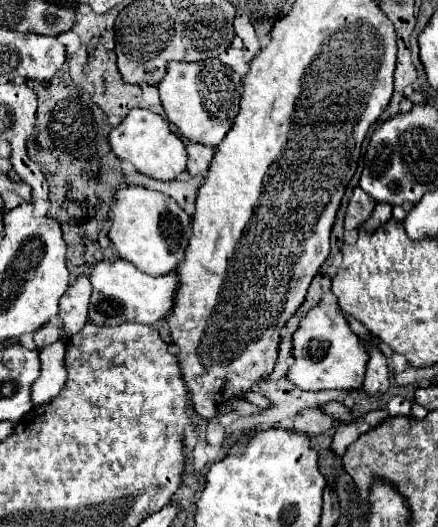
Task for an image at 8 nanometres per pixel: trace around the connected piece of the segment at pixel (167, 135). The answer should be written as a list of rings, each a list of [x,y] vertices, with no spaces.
[[[133,108],[125,116],[125,120],[107,134],[107,142],[109,142],[111,152],[117,158],[131,162],[137,172],[141,172],[149,178],[169,182],[169,180],[175,180],[181,172],[185,172],[187,152],[185,152],[183,140],[171,132],[169,124],[159,114],[155,114],[151,110]]]

